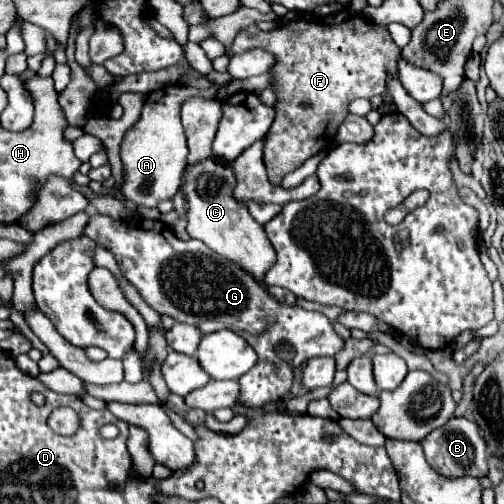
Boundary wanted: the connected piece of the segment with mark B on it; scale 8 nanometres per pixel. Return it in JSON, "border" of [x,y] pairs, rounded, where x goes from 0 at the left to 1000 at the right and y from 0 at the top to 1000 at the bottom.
{"border":[[[893,829],[885,845],[857,853],[837,877],[849,921],[877,944],[909,948],[909,944],[964,944],[964,877],[952,861],[944,837],[929,829]]]}

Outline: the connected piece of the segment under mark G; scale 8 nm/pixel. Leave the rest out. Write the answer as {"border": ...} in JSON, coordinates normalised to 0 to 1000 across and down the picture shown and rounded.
{"border":[[[183,425],[183,440],[175,440],[175,456],[167,460],[167,468],[183,472],[187,480],[202,480],[230,508],[234,528],[254,552],[254,560],[262,560],[278,575],[282,591],[313,623],[333,623],[353,639],[385,643],[401,655],[401,663],[452,651],[476,663],[496,687],[500,667],[508,671],[512,718],[484,746],[472,750],[476,782],[468,798],[484,810],[520,810],[532,798],[556,798],[560,790],[567,790],[567,782],[579,770],[579,746],[575,754],[567,750],[567,726],[587,734],[603,714],[615,714],[623,706],[667,706],[683,690],[683,675],[663,659],[655,635],[643,623],[611,619],[595,607],[556,607],[544,591],[536,591],[524,567],[516,567],[500,548],[468,532],[464,520],[452,520],[448,512],[421,504],[421,496],[413,496],[413,488],[405,488],[401,480],[353,476],[337,456],[337,448],[321,444],[317,437],[286,437],[286,433],[222,437],[214,429]]]}

